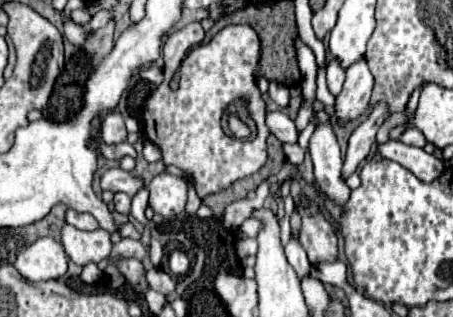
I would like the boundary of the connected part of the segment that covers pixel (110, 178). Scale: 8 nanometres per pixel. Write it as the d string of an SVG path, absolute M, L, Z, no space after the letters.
M120 166L116 168L110 168L104 176L102 176L102 182L100 182L102 190L112 190L112 192L124 192L128 196L134 196L138 190L144 188L144 180L134 176L132 172L126 172L122 170Z

